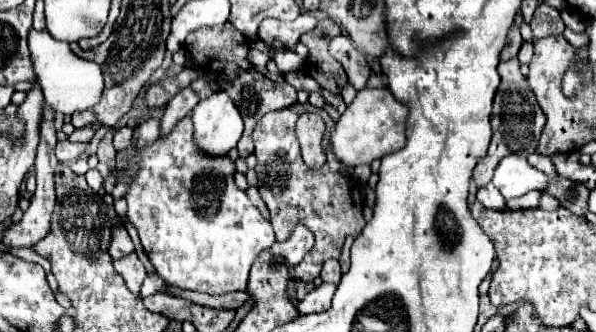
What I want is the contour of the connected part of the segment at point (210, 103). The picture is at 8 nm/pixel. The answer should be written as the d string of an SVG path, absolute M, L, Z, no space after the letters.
M226 91L202 99L194 111L194 139L208 155L226 155L242 135L242 117Z

